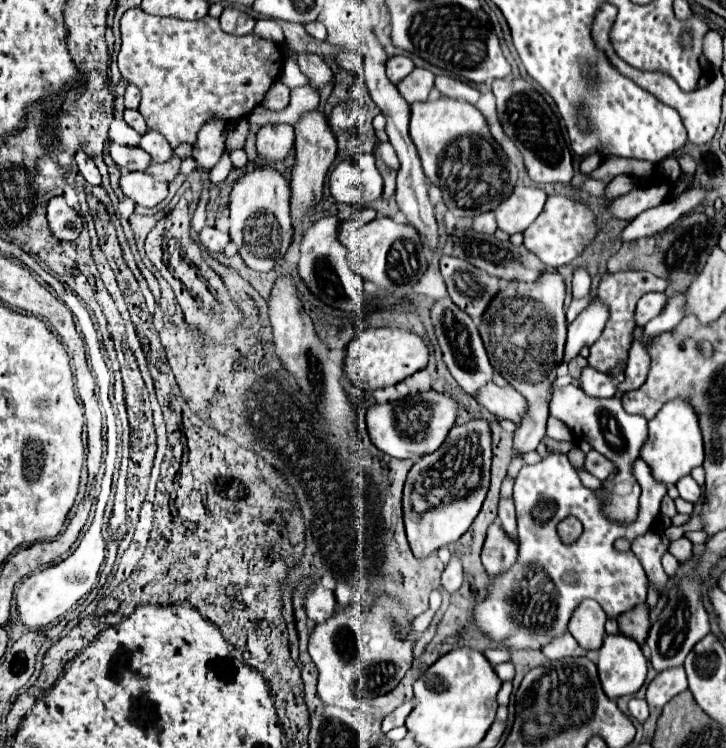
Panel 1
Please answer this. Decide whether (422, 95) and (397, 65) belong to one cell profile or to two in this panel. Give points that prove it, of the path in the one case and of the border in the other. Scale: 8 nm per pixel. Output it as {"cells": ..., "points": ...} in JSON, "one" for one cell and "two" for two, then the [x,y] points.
{"cells":"two","points":[[397,85],[404,78],[406,78],[406,76],[408,76],[410,72],[413,72],[417,68]]}

